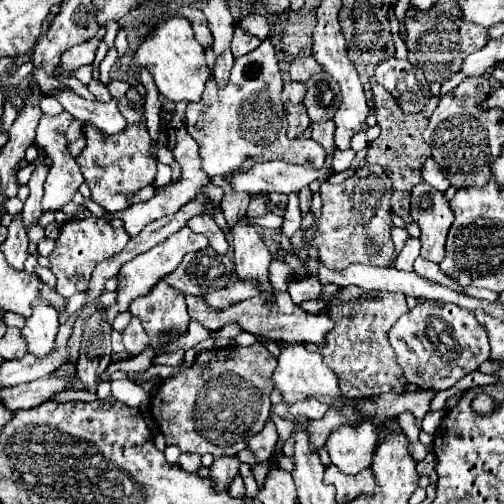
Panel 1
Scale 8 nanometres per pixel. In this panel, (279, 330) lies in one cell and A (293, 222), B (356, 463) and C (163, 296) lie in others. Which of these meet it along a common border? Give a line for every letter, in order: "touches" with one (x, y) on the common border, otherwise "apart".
A: apart
B: apart
C: touches (186, 307)

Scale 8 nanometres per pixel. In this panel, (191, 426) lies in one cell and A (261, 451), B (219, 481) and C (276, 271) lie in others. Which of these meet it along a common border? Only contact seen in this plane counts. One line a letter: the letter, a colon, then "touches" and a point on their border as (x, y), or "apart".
A: touches (256, 433)
B: touches (225, 455)
C: apart

